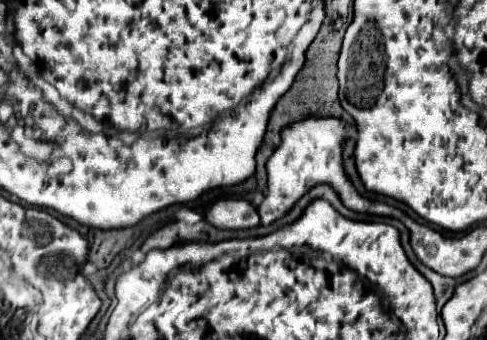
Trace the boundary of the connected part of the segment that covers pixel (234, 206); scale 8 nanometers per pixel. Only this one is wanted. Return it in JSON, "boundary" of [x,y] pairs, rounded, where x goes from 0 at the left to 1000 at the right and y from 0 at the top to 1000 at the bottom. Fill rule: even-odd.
{"boundary":[[[448,585],[423,615],[419,644],[448,674],[513,674],[534,662],[526,609],[501,585]]]}

